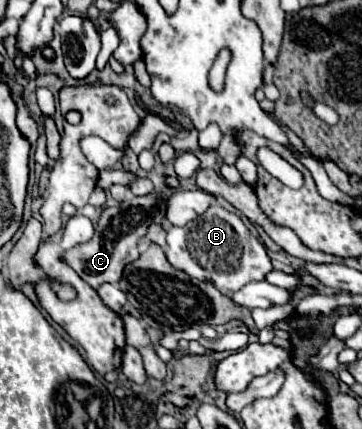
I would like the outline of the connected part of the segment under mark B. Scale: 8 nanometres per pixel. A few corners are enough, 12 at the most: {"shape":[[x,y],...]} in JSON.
{"shape":[[212,204],[168,230],[168,260],[218,290],[274,270],[240,216]]}

